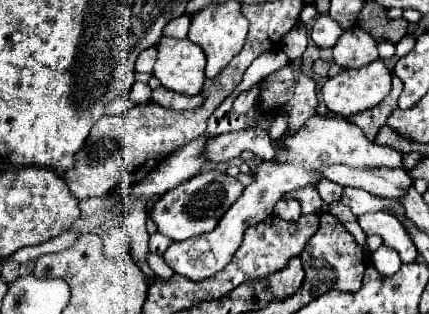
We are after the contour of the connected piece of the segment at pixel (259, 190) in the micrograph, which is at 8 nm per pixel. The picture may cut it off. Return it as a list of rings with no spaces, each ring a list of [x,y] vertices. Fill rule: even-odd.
[[[316,113],[300,129],[296,129],[294,133],[286,133],[280,141],[276,141],[274,149],[276,149],[276,159],[262,161],[252,171],[254,175],[252,183],[244,187],[238,201],[234,201],[232,207],[222,215],[222,219],[218,221],[212,233],[198,235],[194,239],[184,239],[182,243],[172,243],[168,247],[168,251],[164,253],[164,259],[174,273],[180,273],[192,281],[200,281],[222,271],[230,263],[234,251],[238,249],[246,227],[252,223],[264,221],[272,213],[276,201],[282,195],[302,189],[306,185],[316,187],[324,179],[322,169],[326,167],[332,167],[332,165],[346,165],[350,169],[402,167],[402,153],[390,147],[372,143],[370,139],[364,137],[362,129],[358,129],[356,125],[350,125],[348,119],[336,113],[326,113],[326,115]]]

